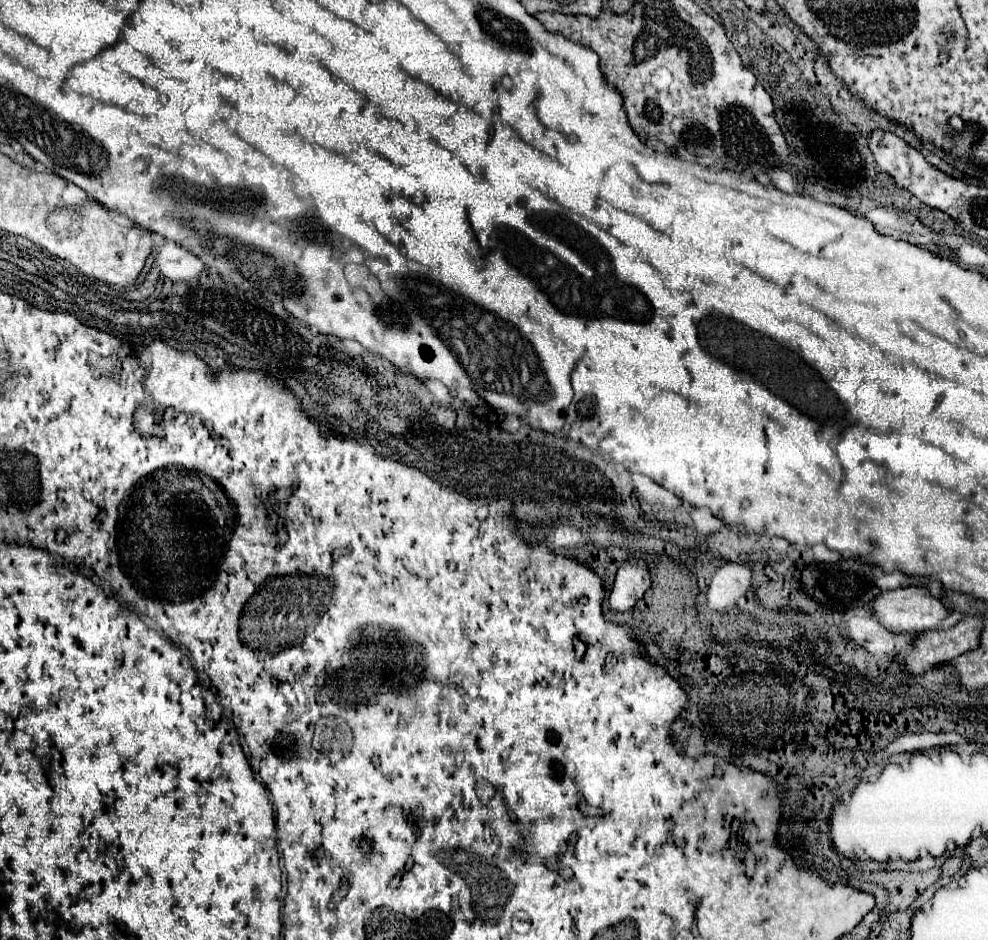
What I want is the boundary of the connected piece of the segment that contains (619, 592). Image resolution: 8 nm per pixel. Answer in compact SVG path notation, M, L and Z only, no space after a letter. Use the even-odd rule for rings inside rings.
M642 559L624 561L622 567L618 569L616 583L608 597L610 609L618 611L618 613L630 611L636 605L636 601L640 601L642 595L650 589L650 585L652 585L652 581L650 581L650 569L648 569L646 561L642 561Z

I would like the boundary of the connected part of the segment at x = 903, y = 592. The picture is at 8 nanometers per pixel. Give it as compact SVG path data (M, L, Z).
M900 587L894 591L884 591L880 593L870 605L868 609L874 613L874 617L888 627L894 633L904 633L904 631L928 631L928 629L936 629L946 617L948 617L948 609L944 607L944 603L938 597L932 597L928 587Z

